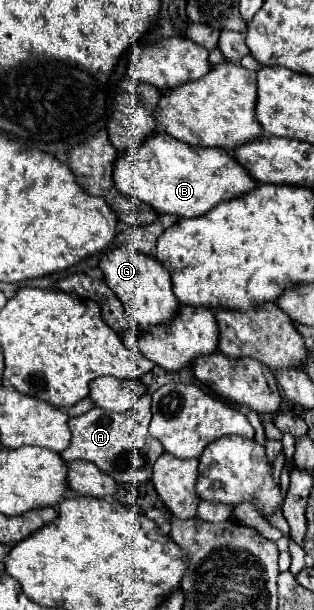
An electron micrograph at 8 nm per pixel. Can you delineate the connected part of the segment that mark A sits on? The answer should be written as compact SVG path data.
M143 396L137 400L137 404L131 408L131 412L109 412L103 408L93 408L81 416L75 416L69 420L69 430L71 430L71 444L67 450L61 452L61 458L71 462L71 460L87 460L93 462L101 472L113 476L119 484L121 482L149 482L151 478L151 468L155 460L163 454L163 446L159 440L155 440L149 432L147 426L151 422L151 396Z

